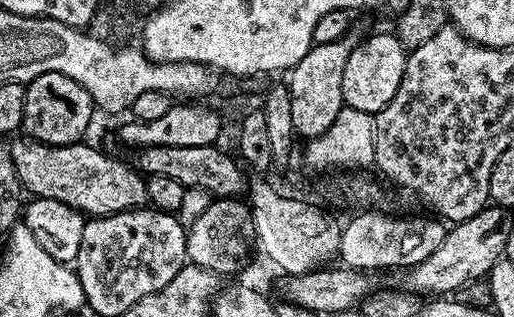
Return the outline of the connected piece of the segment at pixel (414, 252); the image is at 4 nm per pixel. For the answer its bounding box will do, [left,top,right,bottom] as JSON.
[338,210,446,268]

